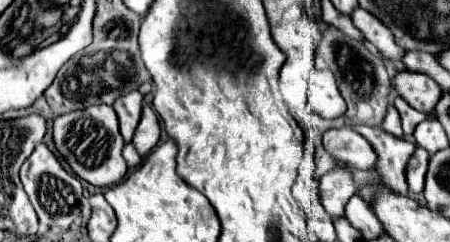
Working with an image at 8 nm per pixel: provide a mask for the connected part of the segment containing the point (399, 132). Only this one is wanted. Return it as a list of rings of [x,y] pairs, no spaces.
[[[393,103],[389,105],[389,113],[387,113],[385,121],[383,121],[383,129],[385,129],[387,133],[395,135],[395,137],[403,137],[403,129],[401,129],[401,121],[399,121],[399,117],[397,117],[397,111],[393,109]]]

